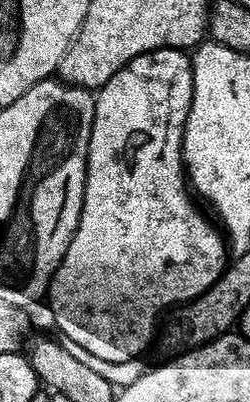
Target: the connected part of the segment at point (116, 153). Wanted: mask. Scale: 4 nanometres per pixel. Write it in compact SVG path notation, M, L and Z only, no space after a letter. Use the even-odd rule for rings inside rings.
M158 48L133 58L125 67L117 70L117 74L113 74L113 78L109 78L109 82L105 82L95 96L95 117L89 138L89 150L87 151L87 177L85 178L81 214L77 222L77 230L67 247L67 253L64 254L62 262L59 263L55 277L51 279L49 297L51 296L51 312L55 315L55 324L64 332L63 336L68 340L77 342L80 346L85 346L99 360L120 364L121 362L140 359L144 355L142 352L150 346L151 339L155 336L155 319L158 318L159 311L162 308L169 307L170 304L183 306L196 300L202 292L212 288L216 280L223 274L225 267L223 255L228 255L228 245L225 243L220 229L214 223L211 225L199 213L198 206L200 207L200 205L196 203L189 191L189 181L183 166L183 131L187 125L187 115L191 109L192 98L193 70L191 69L191 56L178 48Z

